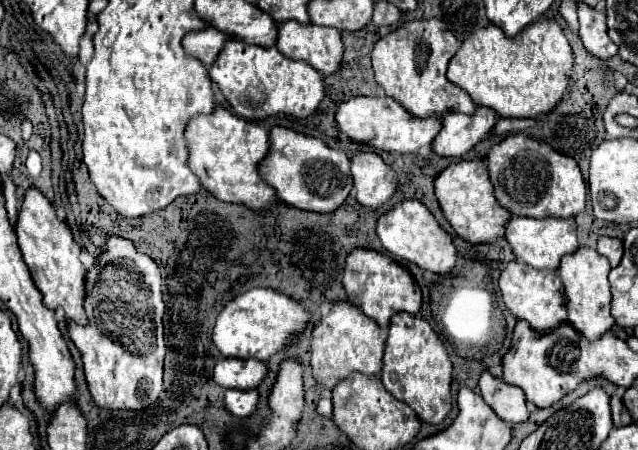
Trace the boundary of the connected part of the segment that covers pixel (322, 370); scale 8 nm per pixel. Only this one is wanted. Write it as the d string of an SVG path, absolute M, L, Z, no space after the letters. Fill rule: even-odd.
M346 301L332 305L328 317L324 317L312 333L312 375L326 389L334 389L338 381L350 377L352 373L378 375L382 371L382 355L384 355L384 331L378 323L366 317L358 307L352 307Z

